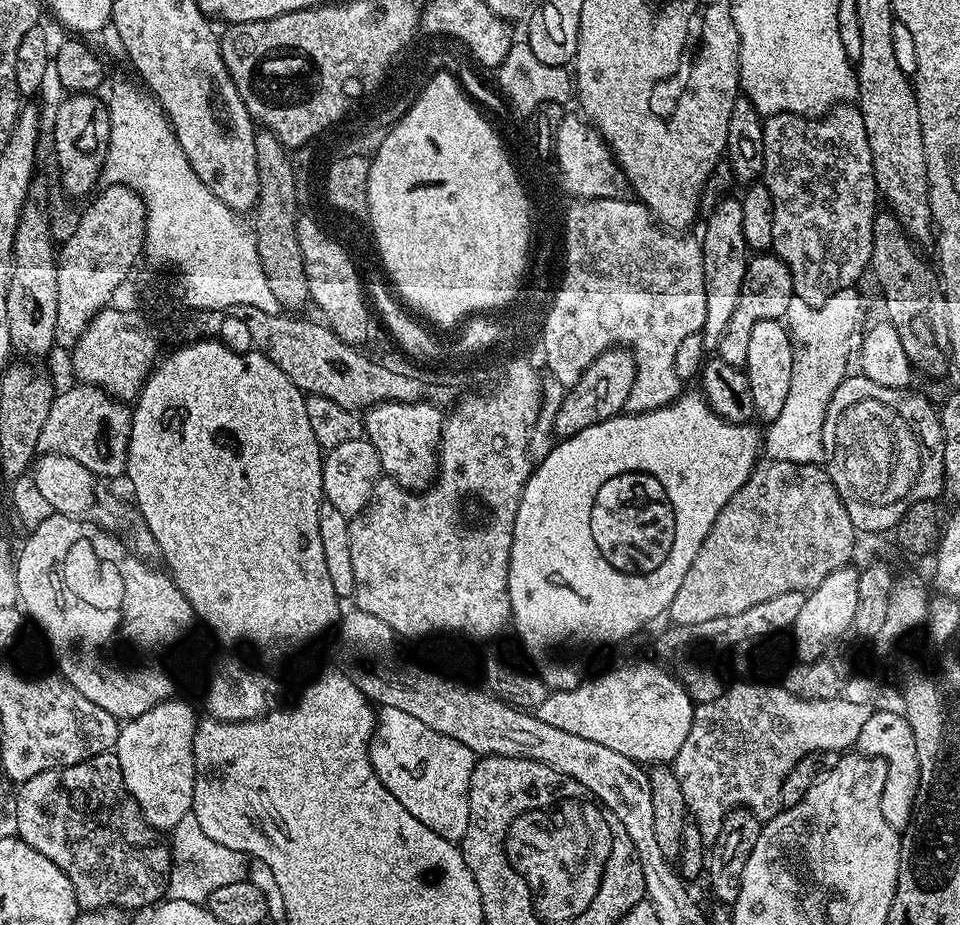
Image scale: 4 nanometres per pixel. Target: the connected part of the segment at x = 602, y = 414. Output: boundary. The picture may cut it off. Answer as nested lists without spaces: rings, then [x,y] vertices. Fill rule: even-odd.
[[[608,348],[594,363],[585,370],[582,378],[578,378],[575,386],[563,393],[564,401],[560,404],[560,413],[556,416],[557,437],[567,438],[586,430],[590,426],[598,426],[598,422],[606,422],[610,418],[621,415],[627,409],[630,386],[634,386],[636,377],[636,359],[626,348]]]

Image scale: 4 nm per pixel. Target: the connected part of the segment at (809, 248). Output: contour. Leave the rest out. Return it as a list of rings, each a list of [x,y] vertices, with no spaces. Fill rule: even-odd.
[[[841,102],[831,112],[826,112],[819,118],[795,116],[792,112],[779,112],[776,116],[769,116],[764,120],[764,149],[766,150],[766,162],[764,163],[762,183],[770,190],[770,198],[774,202],[771,251],[779,260],[786,262],[786,266],[790,270],[795,299],[801,304],[821,304],[826,302],[826,298],[834,298],[834,294],[838,294],[843,288],[853,287],[857,283],[856,279],[863,272],[869,271],[872,262],[878,193],[874,178],[874,166],[870,158],[870,142],[866,138],[866,122],[862,122],[860,109],[852,102]]]

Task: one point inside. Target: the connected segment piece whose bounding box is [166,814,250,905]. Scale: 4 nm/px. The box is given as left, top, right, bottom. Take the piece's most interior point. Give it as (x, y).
(202, 865)

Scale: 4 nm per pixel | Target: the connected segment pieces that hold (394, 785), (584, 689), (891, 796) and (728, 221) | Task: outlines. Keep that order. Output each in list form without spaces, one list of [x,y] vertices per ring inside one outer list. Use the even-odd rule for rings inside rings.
[[[381,707],[376,718],[376,730],[372,733],[368,746],[368,757],[372,763],[372,768],[382,782],[382,786],[386,786],[386,790],[390,790],[390,794],[394,794],[394,798],[398,798],[398,802],[402,802],[402,806],[406,806],[406,810],[410,810],[410,814],[414,814],[414,818],[418,818],[418,822],[422,822],[422,826],[430,826],[430,830],[434,830],[434,834],[438,834],[447,840],[453,842],[463,841],[466,826],[470,822],[470,802],[468,801],[470,774],[474,770],[478,759],[476,753],[470,750],[470,746],[462,746],[462,742],[454,742],[454,738],[446,738],[446,734],[438,734],[438,730],[430,730],[430,726],[426,726],[426,722],[418,722],[418,718],[413,718],[411,714],[406,714],[406,710]]]
[[[636,664],[633,668],[622,669],[617,676],[612,672],[604,672],[601,676],[589,675],[574,690],[549,691],[547,698],[534,709],[534,715],[542,722],[550,722],[550,726],[558,726],[558,730],[567,730],[569,734],[578,734],[578,738],[590,738],[590,742],[610,746],[610,750],[626,754],[626,758],[641,766],[672,762],[678,750],[682,750],[686,734],[690,734],[694,701],[684,684],[671,671],[668,672],[662,668],[651,668],[648,664]]]
[[[873,710],[870,718],[866,718],[866,726],[862,726],[862,734],[858,734],[856,748],[863,755],[877,756],[886,762],[886,786],[882,790],[882,814],[886,822],[898,830],[904,830],[912,822],[912,811],[915,810],[915,796],[919,790],[918,750],[915,749],[914,733],[910,722],[903,711],[880,712]]]
[[[732,194],[725,195],[718,200],[720,201],[717,202],[716,209],[709,214],[708,221],[704,224],[704,236],[702,235],[702,239],[700,240],[700,249],[702,250],[702,270],[704,271],[704,281],[706,282],[706,318],[708,319],[706,323],[704,323],[702,335],[705,345],[708,346],[719,345],[722,334],[726,330],[726,325],[729,324],[730,318],[734,314],[734,306],[738,306],[738,294],[742,290],[742,278],[746,278],[746,266],[750,259],[750,249],[746,242],[746,234],[742,234],[742,206],[740,205],[740,200],[737,199],[737,197],[732,197]]]

